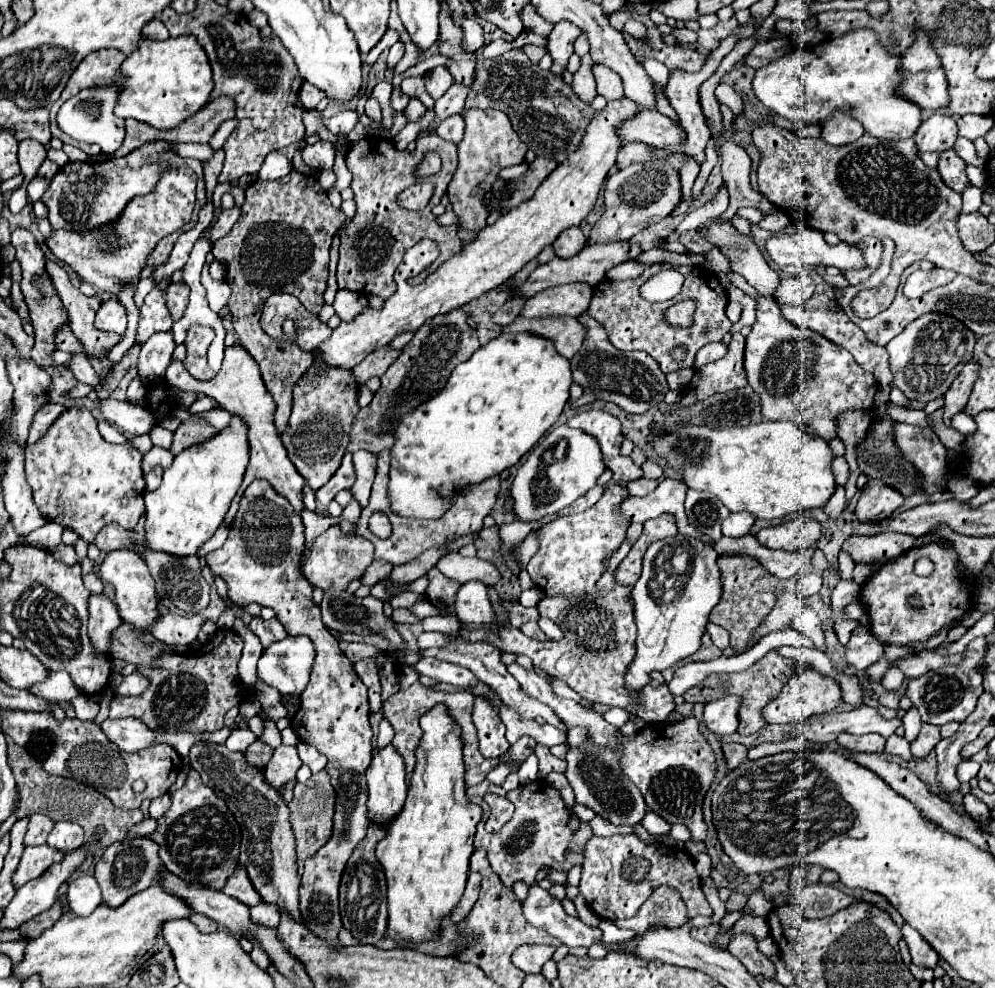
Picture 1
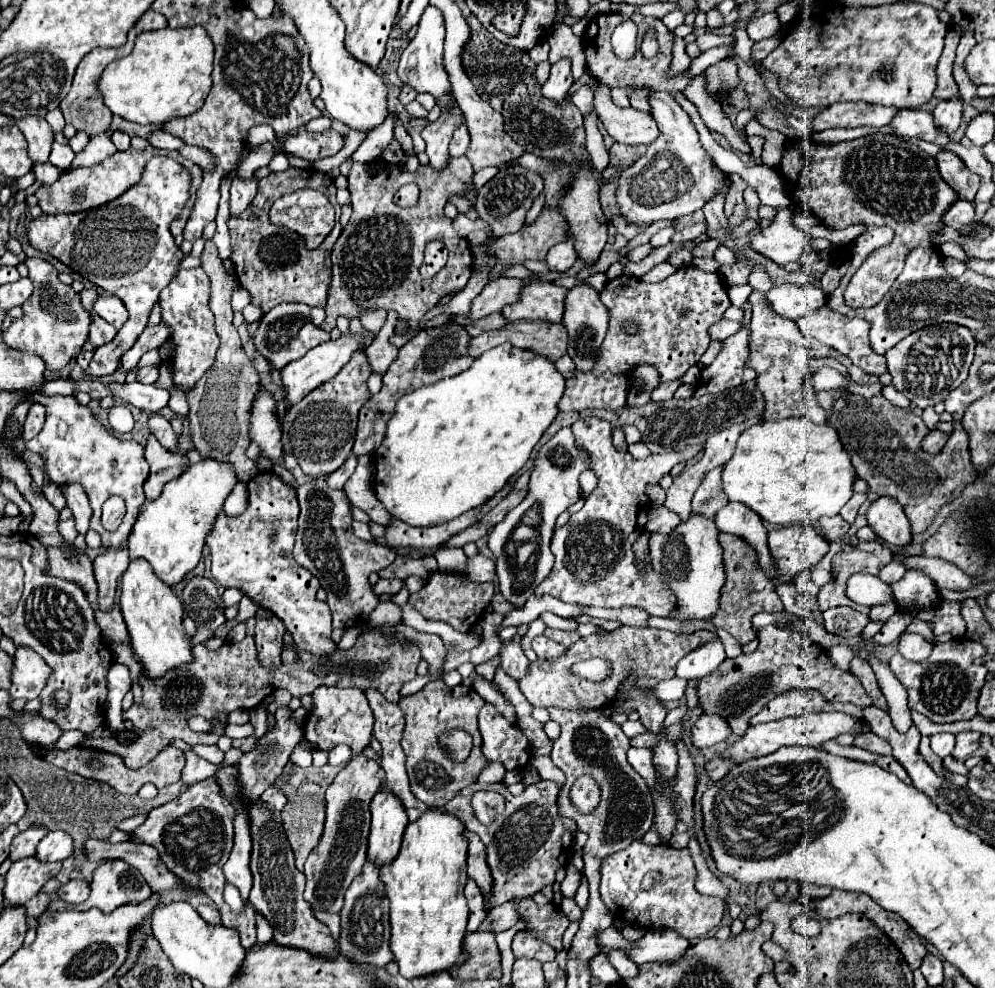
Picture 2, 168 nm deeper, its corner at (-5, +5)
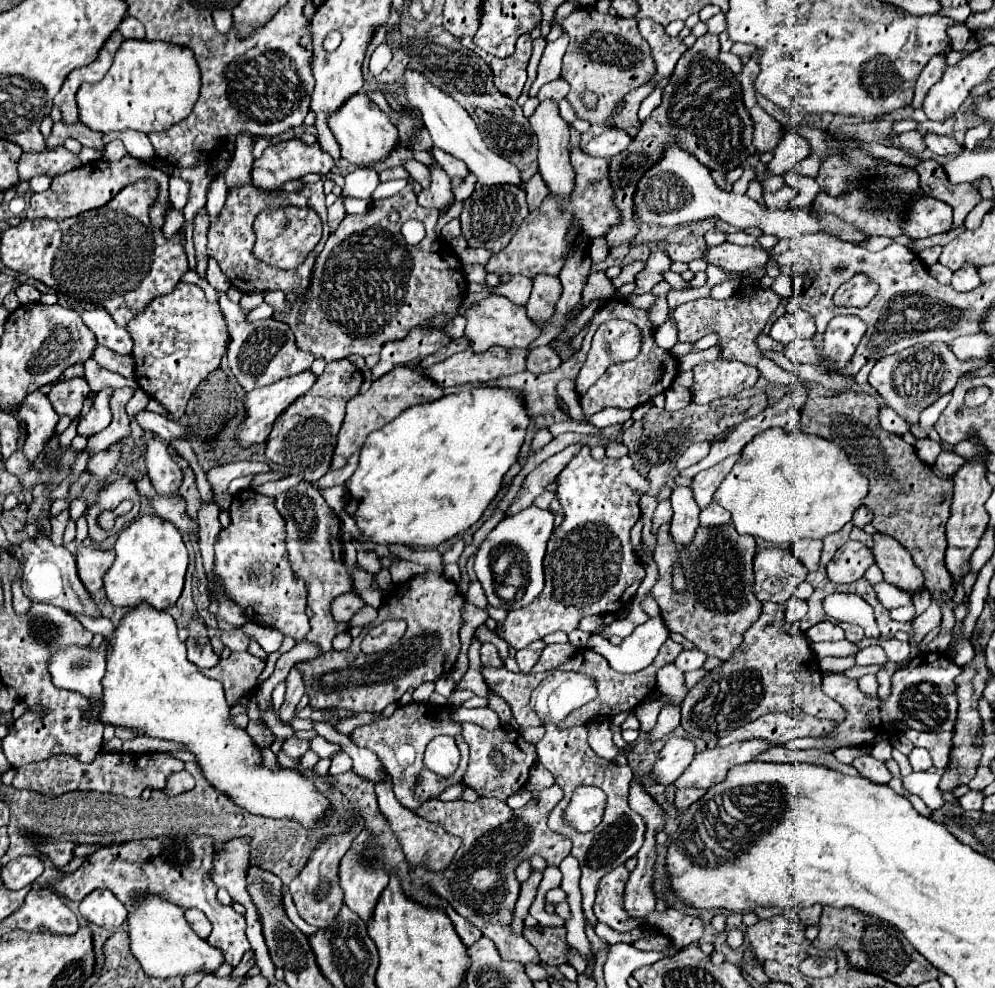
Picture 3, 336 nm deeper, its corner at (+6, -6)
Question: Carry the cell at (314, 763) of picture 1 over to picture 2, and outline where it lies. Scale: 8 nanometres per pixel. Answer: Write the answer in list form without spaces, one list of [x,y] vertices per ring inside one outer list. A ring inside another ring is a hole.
[[[336,745],[336,747],[330,751],[328,763],[330,763],[330,765],[342,765],[342,763],[348,763],[348,761],[350,761],[350,755],[352,755],[352,751],[348,749],[348,745]]]

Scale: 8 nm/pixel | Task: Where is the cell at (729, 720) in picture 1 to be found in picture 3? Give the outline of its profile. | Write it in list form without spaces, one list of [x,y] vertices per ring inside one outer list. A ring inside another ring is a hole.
[[[671,738],[659,754],[659,760],[653,766],[655,780],[661,784],[675,782],[683,770],[693,762],[695,742],[689,738]]]

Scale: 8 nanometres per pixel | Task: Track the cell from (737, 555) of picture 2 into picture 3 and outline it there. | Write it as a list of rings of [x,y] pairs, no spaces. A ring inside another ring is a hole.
[[[669,524],[657,530],[655,562],[659,566],[659,580],[651,594],[661,608],[661,618],[671,632],[677,632],[697,644],[707,656],[729,660],[743,642],[743,632],[761,616],[763,604],[753,594],[753,556],[757,544],[753,536],[741,536],[733,526],[703,528],[699,526],[695,540],[681,558],[687,574],[687,590],[675,594],[671,588],[671,566],[679,560],[675,544],[669,536]]]

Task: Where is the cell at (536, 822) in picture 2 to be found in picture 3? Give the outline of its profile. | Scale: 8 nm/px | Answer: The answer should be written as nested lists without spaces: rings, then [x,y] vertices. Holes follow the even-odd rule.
[[[553,784],[551,788],[535,792],[529,804],[519,810],[511,810],[505,802],[497,798],[479,798],[477,802],[429,800],[421,804],[419,810],[415,810],[425,820],[443,826],[449,834],[463,840],[463,846],[457,850],[451,866],[445,872],[429,874],[421,868],[413,868],[417,880],[431,884],[433,890],[441,898],[445,898],[461,916],[475,924],[483,932],[483,936],[491,938],[503,960],[513,960],[521,964],[541,962],[537,950],[529,946],[523,936],[511,936],[509,930],[511,914],[521,888],[515,876],[515,868],[535,854],[545,858],[547,866],[559,866],[561,860],[569,856],[571,840],[547,828],[547,816],[561,800],[561,796],[561,788]]]

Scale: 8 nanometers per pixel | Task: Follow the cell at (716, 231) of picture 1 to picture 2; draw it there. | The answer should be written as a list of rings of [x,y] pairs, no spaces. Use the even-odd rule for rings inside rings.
[[[826,305],[816,311],[816,313],[810,313],[808,317],[802,317],[798,321],[798,327],[802,331],[804,337],[808,339],[818,339],[820,343],[840,351],[842,355],[846,355],[856,367],[860,367],[862,371],[870,373],[870,375],[882,375],[886,371],[886,361],[882,355],[876,355],[870,347],[870,341],[868,341],[868,331],[870,331],[870,323],[866,319],[860,319],[860,317],[846,317],[846,315],[840,315],[840,313],[832,313],[832,309],[828,309]]]

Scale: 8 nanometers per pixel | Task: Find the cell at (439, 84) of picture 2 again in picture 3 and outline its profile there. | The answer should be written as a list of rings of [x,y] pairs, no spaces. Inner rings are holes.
[[[405,68],[403,72],[403,88],[405,88],[405,98],[409,102],[407,108],[417,108],[421,112],[421,118],[425,122],[425,128],[431,134],[433,146],[461,158],[469,172],[473,172],[477,176],[477,180],[485,186],[493,186],[493,184],[521,184],[519,178],[519,170],[505,162],[501,156],[497,156],[493,150],[487,148],[487,144],[483,142],[477,124],[473,122],[473,118],[465,112],[465,108],[461,104],[457,104],[453,98],[445,96],[445,92],[441,92],[437,86],[429,84],[427,76],[423,72],[417,72],[415,68]]]

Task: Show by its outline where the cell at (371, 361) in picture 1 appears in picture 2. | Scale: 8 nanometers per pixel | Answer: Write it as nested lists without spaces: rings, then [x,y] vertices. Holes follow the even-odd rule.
[[[450,157],[450,165],[444,173],[436,173],[430,165],[420,165],[416,173],[406,173],[400,165],[382,163],[378,173],[372,175],[370,165],[352,165],[348,183],[354,213],[332,249],[332,281],[324,305],[326,319],[320,329],[332,331],[338,317],[360,319],[360,311],[354,309],[396,311],[402,319],[408,319],[410,325],[416,325],[442,297],[466,287],[472,275],[472,251],[468,241],[458,237],[452,221],[444,215],[444,205],[450,195],[464,197],[472,189],[468,187],[472,175],[474,169],[468,157]],[[404,183],[416,183],[420,187],[418,205],[410,209],[402,209],[392,201],[394,193]],[[430,241],[444,241],[452,253],[452,273],[438,273],[432,279],[422,279],[420,265],[424,259],[424,247]]]

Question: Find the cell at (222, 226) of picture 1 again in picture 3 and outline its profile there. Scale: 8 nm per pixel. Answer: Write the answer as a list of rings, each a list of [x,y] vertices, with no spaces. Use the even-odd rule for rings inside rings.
[[[239,134],[231,164],[223,174],[227,188],[233,188],[233,184],[251,184],[251,170],[253,170],[251,150],[253,150],[253,136]]]

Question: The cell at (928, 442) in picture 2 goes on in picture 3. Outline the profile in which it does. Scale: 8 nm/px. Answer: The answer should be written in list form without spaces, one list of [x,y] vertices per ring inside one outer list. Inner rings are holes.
[[[941,450],[941,454],[937,456],[933,468],[939,470],[939,472],[943,472],[943,474],[947,474],[947,476],[953,476],[961,464],[963,464],[961,456],[957,456],[951,450]]]

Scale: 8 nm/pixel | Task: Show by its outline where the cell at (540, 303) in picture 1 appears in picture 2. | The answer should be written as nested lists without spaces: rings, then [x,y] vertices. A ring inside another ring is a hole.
[[[532,281],[520,291],[520,299],[502,309],[502,317],[508,323],[514,321],[548,321],[560,323],[564,315],[564,297],[568,289],[554,283]]]

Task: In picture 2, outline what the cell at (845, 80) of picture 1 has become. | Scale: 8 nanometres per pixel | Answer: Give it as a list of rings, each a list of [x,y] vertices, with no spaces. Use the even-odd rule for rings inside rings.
[[[902,109],[892,119],[890,125],[896,131],[896,135],[900,135],[904,139],[916,137],[916,139],[938,143],[938,145],[950,143],[948,135],[942,129],[938,129],[938,125],[934,123],[932,113],[928,113],[924,109]]]

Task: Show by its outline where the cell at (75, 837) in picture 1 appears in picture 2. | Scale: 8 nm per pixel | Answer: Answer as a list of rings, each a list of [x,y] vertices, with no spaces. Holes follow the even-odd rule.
[[[50,831],[36,847],[36,859],[40,861],[64,861],[74,851],[72,837],[64,831]]]

